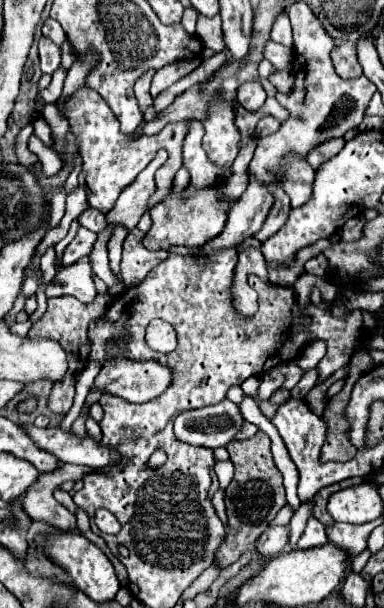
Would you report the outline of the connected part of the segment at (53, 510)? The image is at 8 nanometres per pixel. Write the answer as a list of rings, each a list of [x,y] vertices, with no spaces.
[[[61,464],[55,472],[41,474],[39,480],[17,502],[29,518],[43,520],[61,530],[67,530],[75,526],[75,516],[53,498],[53,490],[61,480],[65,480],[65,464]]]

